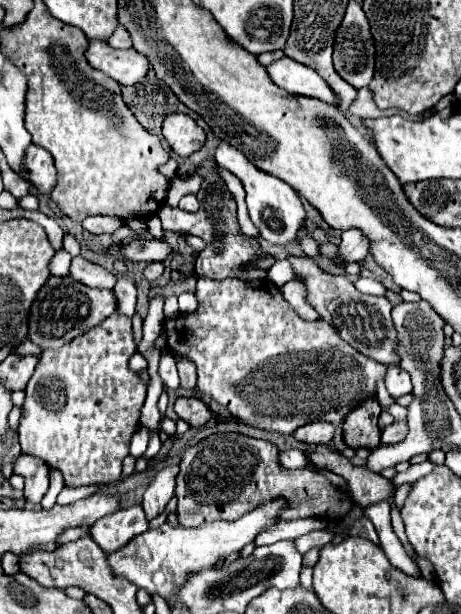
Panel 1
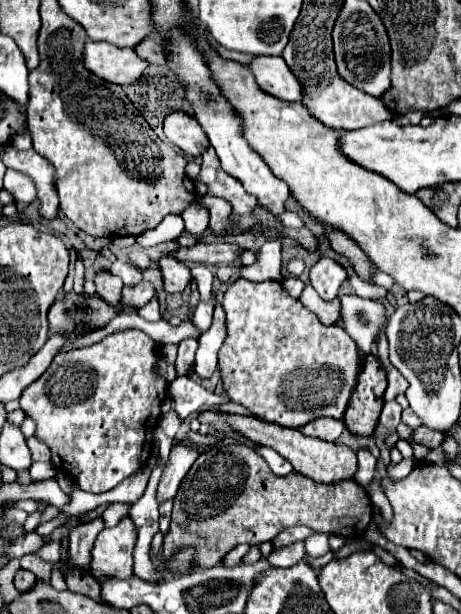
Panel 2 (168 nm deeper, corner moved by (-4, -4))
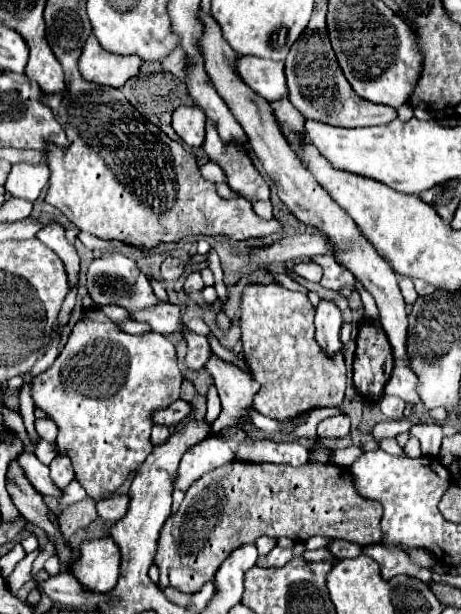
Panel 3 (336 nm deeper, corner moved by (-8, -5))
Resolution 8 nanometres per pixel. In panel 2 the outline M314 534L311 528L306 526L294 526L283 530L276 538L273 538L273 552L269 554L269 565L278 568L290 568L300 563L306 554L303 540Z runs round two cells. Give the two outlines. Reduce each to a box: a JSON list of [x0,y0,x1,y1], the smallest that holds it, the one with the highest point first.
[[272,526,314,549],[266,541,305,568]]

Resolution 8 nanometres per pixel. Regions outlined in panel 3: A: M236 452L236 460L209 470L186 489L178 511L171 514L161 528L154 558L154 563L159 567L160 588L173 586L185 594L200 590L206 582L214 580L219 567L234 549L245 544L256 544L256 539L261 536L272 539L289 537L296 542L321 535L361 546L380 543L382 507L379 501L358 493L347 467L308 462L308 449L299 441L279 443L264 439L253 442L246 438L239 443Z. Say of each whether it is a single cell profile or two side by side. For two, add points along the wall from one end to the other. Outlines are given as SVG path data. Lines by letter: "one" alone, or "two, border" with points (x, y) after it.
A: two, border (236, 460), (268, 461), (284, 463), (290, 466), (298, 466), (308, 462)

